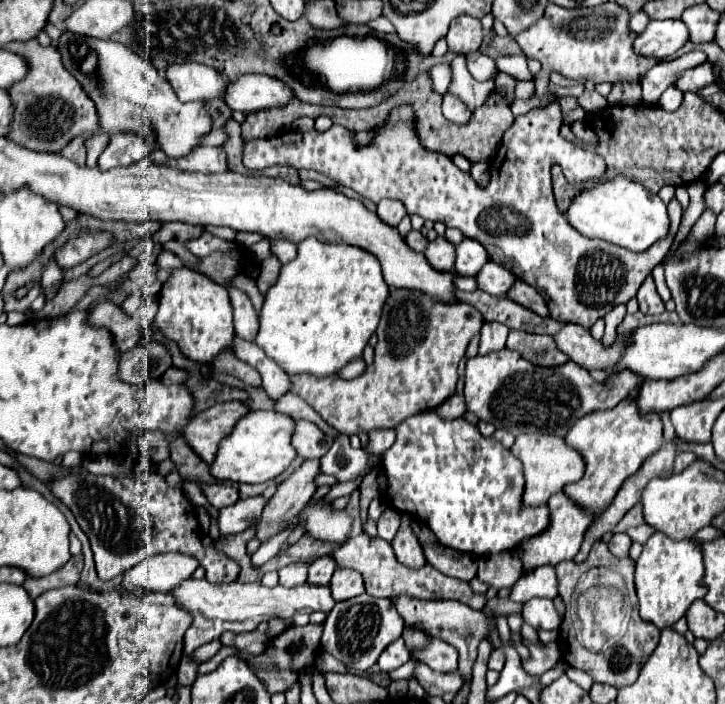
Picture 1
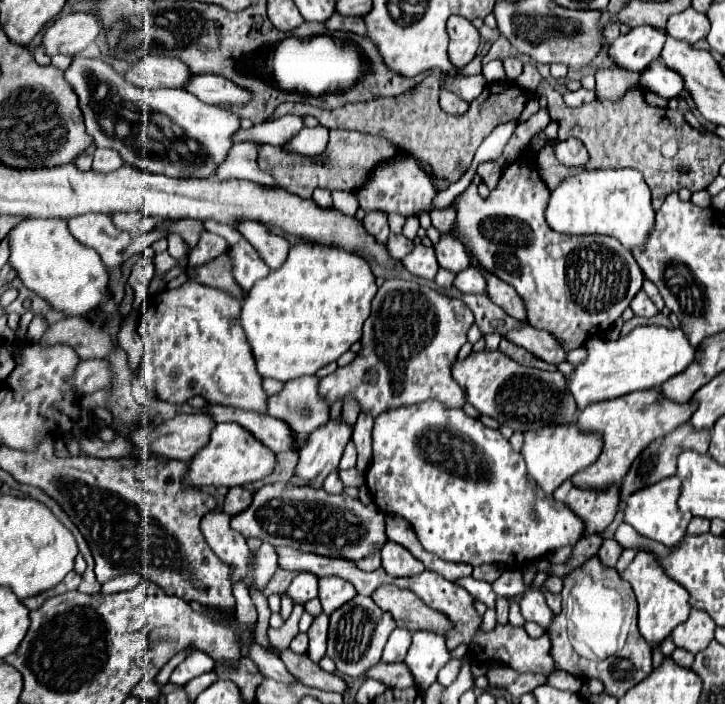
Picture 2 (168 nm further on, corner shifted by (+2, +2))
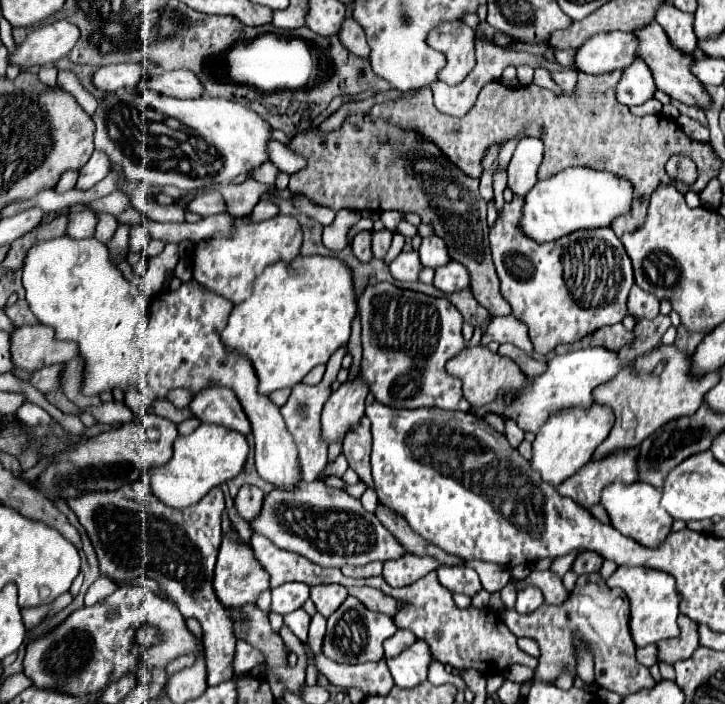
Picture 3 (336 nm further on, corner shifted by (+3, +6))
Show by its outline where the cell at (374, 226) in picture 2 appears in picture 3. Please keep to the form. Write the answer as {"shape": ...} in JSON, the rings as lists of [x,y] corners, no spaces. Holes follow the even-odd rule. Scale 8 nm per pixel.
{"shape":[[[360,232],[354,242],[352,242],[352,252],[360,262],[370,262],[372,260],[372,250],[370,250],[370,232]]]}

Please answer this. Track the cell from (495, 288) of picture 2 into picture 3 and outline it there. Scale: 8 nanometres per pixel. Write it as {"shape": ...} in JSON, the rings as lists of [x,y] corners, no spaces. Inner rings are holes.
{"shape":[[[348,112],[342,126],[332,132],[310,130],[292,138],[290,148],[302,154],[308,160],[308,168],[300,170],[298,174],[290,176],[290,190],[294,194],[304,194],[314,204],[332,208],[332,210],[398,210],[398,212],[414,212],[422,218],[424,224],[434,228],[434,234],[446,242],[448,254],[452,260],[466,266],[470,274],[470,290],[478,304],[482,304],[492,316],[506,316],[510,314],[510,304],[502,298],[496,270],[490,256],[488,244],[488,224],[486,224],[486,202],[480,196],[478,180],[466,176],[442,150],[428,138],[422,138],[416,130],[406,130],[402,126],[394,126],[384,118],[374,118],[364,112]]]}

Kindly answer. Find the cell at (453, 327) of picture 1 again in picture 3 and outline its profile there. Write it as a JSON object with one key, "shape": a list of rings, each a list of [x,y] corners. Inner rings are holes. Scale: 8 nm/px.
{"shape":[[[388,282],[368,284],[358,298],[358,308],[362,314],[362,348],[364,358],[360,366],[362,378],[368,382],[374,398],[392,408],[440,408],[440,410],[460,410],[466,412],[470,404],[462,396],[462,382],[448,376],[444,364],[456,356],[464,346],[462,338],[462,316],[446,298],[430,298],[412,290],[400,290]]]}

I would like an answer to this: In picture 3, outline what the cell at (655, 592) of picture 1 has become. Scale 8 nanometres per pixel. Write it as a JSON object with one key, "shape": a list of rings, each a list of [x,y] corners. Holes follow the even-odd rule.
{"shape":[[[620,566],[608,580],[608,588],[620,588],[630,600],[630,634],[636,648],[644,648],[648,644],[656,644],[666,638],[678,636],[678,592],[674,586],[674,578],[660,570],[650,570],[644,566],[630,568]]]}

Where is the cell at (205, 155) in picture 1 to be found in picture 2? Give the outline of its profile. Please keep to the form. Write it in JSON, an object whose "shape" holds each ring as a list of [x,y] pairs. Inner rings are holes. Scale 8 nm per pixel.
{"shape":[[[241,142],[233,144],[227,158],[217,166],[215,170],[217,180],[231,180],[231,178],[243,178],[243,180],[255,180],[263,186],[277,184],[271,176],[263,174],[257,168],[257,144],[255,142]]]}

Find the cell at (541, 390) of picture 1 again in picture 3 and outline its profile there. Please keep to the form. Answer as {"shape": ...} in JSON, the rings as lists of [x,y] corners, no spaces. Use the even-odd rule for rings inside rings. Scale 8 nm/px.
{"shape":[[[484,346],[464,348],[462,352],[458,352],[452,360],[448,360],[446,372],[450,376],[456,376],[462,380],[464,396],[472,406],[486,406],[486,402],[490,402],[490,398],[494,398],[494,394],[498,394],[498,390],[518,390],[518,386],[522,386],[522,382],[526,382],[526,376],[522,376],[522,372],[518,372],[516,362],[512,362],[510,358],[504,358],[500,354],[494,354]]]}

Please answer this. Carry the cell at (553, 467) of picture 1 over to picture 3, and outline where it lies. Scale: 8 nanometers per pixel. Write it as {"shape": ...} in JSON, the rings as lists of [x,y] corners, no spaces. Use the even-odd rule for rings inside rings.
{"shape":[[[596,404],[580,410],[580,408],[564,408],[560,412],[550,414],[550,418],[540,426],[536,440],[532,444],[532,468],[542,474],[544,482],[552,482],[552,486],[562,484],[566,478],[576,474],[584,464],[590,462],[594,450],[608,438],[608,432],[614,426],[614,412],[610,406]]]}

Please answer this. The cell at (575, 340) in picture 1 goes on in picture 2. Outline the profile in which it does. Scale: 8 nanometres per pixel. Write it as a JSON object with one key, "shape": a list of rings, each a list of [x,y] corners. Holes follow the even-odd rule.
{"shape":[[[523,326],[519,330],[507,332],[505,338],[515,342],[517,346],[527,348],[531,354],[535,354],[537,358],[543,358],[545,362],[561,364],[567,358],[567,350],[563,348],[563,344],[553,334],[549,334],[547,330],[537,330],[533,326]]]}

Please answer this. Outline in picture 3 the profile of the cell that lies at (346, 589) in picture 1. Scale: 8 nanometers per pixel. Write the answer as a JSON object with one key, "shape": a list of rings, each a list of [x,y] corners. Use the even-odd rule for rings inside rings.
{"shape":[[[330,584],[330,586],[314,586],[314,588],[310,588],[310,600],[314,602],[316,610],[324,618],[328,618],[332,612],[336,612],[338,606],[346,600],[346,596],[348,596],[348,592],[346,592],[344,586]]]}

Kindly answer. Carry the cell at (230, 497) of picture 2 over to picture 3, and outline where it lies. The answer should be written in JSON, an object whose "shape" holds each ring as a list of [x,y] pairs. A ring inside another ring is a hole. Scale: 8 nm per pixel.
{"shape":[[[244,486],[238,496],[236,496],[236,510],[238,514],[246,520],[246,522],[252,522],[254,518],[258,518],[260,510],[262,510],[262,502],[264,502],[264,492],[256,486]]]}

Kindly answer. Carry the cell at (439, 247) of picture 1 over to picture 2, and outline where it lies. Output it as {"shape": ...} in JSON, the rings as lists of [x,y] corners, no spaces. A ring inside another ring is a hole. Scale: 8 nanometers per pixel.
{"shape":[[[423,244],[415,246],[415,250],[401,260],[403,268],[409,270],[413,276],[421,276],[427,280],[435,280],[435,274],[439,270],[439,262],[435,258],[435,248],[427,248]]]}

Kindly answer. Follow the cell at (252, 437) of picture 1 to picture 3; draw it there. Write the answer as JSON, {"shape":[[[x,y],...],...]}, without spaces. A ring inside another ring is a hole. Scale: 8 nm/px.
{"shape":[[[200,424],[190,436],[178,436],[172,446],[172,458],[158,468],[142,472],[140,480],[150,486],[150,492],[172,508],[186,508],[206,496],[208,490],[232,480],[246,462],[248,442],[236,430],[226,430],[224,426]]]}

